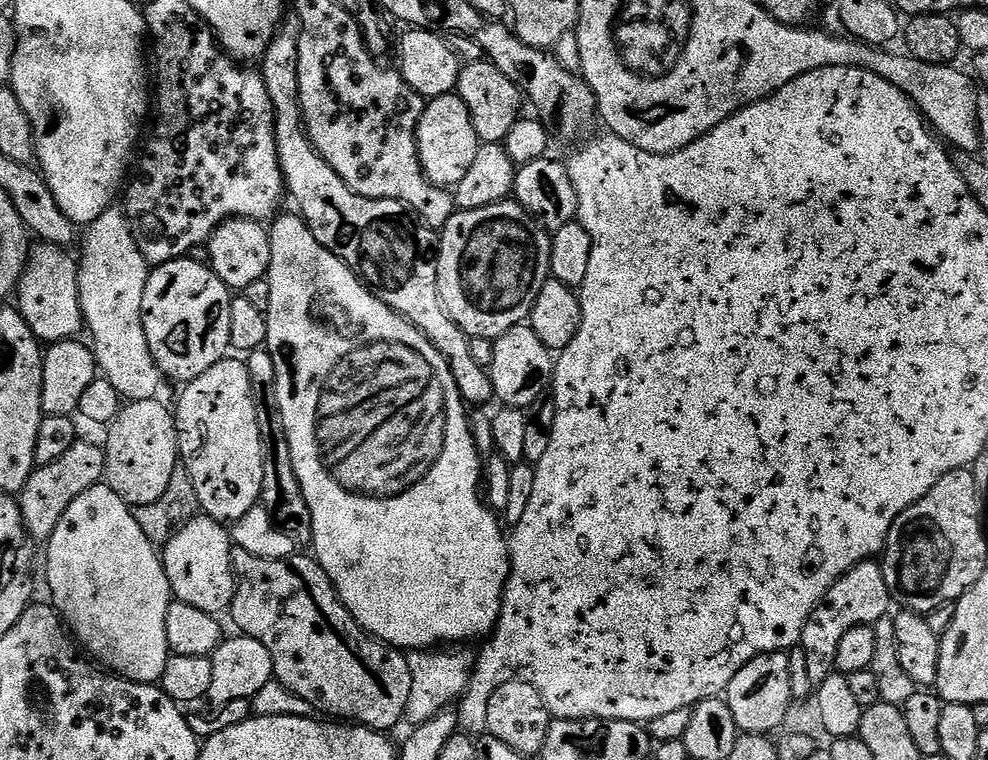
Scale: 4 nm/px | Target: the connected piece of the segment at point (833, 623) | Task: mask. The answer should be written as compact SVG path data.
M875 559L854 566L845 576L838 578L838 582L834 582L832 589L824 595L823 602L810 614L799 642L799 647L804 649L808 659L808 673L813 686L821 684L834 672L834 654L838 654L838 646L842 643L843 636L849 630L854 630L854 626L874 626L883 616L889 615L888 607L893 607L893 604L883 567Z

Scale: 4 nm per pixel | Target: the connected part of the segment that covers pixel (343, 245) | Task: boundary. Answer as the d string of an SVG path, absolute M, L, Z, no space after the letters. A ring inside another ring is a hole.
M288 18L281 23L258 71L270 94L276 137L276 154L284 175L287 195L296 203L295 211L304 217L309 230L330 254L347 264L377 298L416 329L446 358L465 405L484 404L493 399L489 369L478 366L470 355L472 341L450 318L438 294L438 236L427 224L397 200L375 200L358 194L336 173L334 166L320 157L312 145L304 123L298 86L298 46L300 25Z

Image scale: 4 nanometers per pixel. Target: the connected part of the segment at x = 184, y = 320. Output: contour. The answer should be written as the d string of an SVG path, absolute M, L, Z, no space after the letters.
M181 258L155 265L148 273L146 290L142 294L142 326L150 342L152 357L156 360L161 377L165 381L177 380L180 386L198 378L198 374L206 374L206 370L225 359L232 348L230 306L234 299L233 289L228 288L207 263L199 264L192 259L196 258Z

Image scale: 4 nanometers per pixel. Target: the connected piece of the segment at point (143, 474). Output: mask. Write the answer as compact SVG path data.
M159 399L134 400L125 403L107 429L108 441L103 441L104 480L109 488L118 494L130 506L158 502L162 494L166 494L166 486L170 486L170 474L178 467L180 443L176 440L176 418Z

